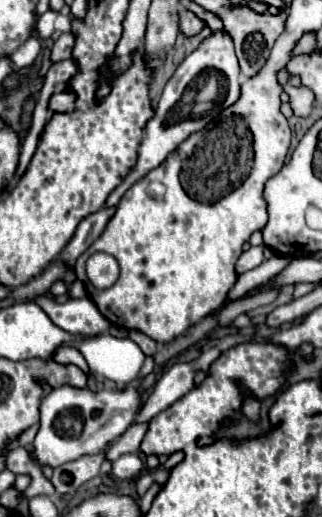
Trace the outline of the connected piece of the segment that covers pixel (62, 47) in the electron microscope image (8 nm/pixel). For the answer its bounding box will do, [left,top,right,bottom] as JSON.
[52,32,74,62]

